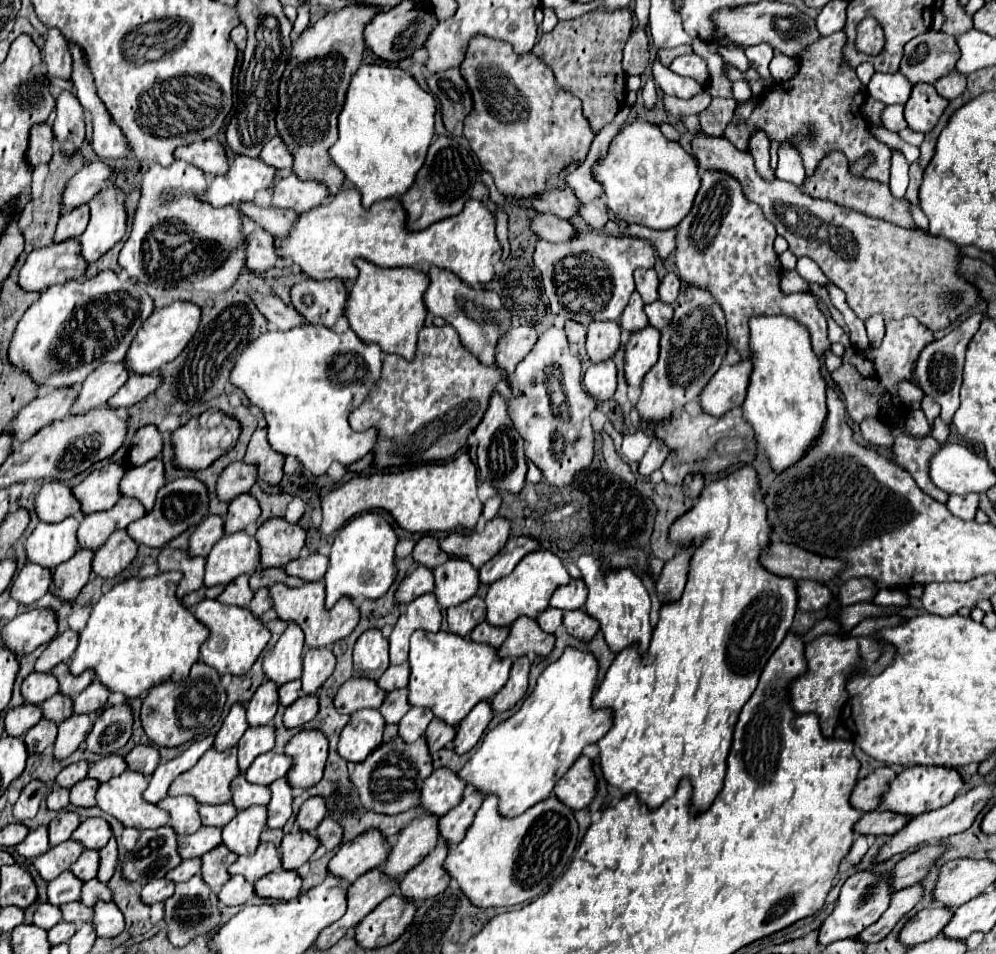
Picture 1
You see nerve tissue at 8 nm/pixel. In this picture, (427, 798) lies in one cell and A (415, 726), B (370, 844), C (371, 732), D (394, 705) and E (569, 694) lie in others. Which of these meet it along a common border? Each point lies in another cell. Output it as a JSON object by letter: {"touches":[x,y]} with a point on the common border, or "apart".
{"A":"apart","B":"apart","C":"apart","D":"apart","E":{"touches":[462,780]}}

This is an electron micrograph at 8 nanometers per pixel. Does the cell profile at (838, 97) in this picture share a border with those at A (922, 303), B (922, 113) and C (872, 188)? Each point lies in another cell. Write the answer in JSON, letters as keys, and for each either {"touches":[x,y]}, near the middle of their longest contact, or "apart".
{"A":{"touches":[733,144]},"B":"apart","C":{"touches":[828,154]}}

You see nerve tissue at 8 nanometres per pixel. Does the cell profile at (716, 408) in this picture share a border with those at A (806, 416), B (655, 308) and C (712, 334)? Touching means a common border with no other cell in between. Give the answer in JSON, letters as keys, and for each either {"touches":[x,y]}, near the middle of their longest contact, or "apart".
{"A":{"touches":[748,381]},"B":"apart","C":{"touches":[709,380]}}

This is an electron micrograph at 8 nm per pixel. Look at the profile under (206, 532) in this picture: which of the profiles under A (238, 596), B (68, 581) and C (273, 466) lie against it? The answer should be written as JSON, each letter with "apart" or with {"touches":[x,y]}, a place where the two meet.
{"A":"apart","B":"apart","C":"apart"}

